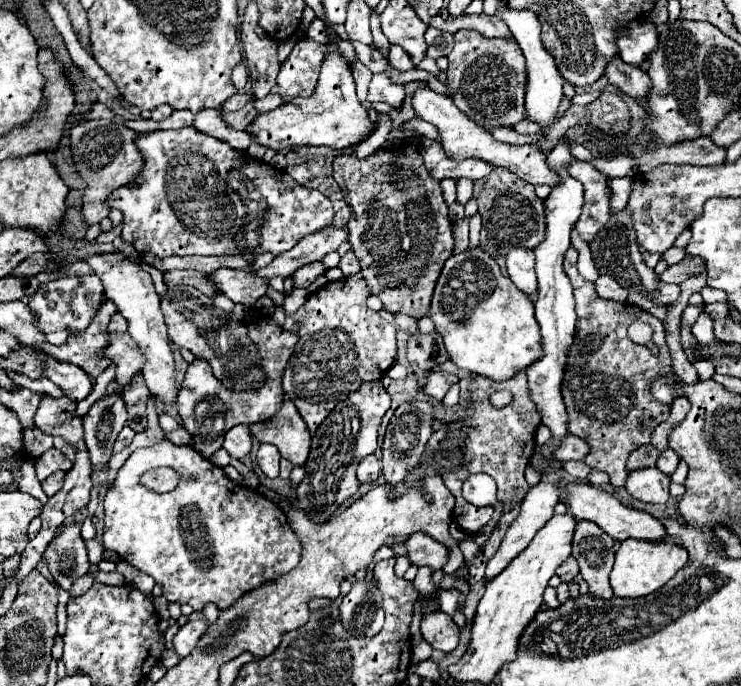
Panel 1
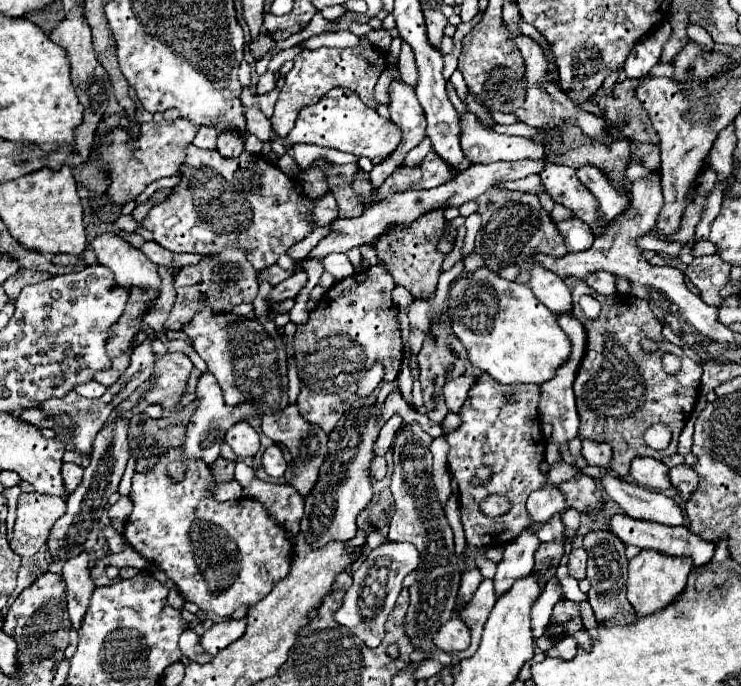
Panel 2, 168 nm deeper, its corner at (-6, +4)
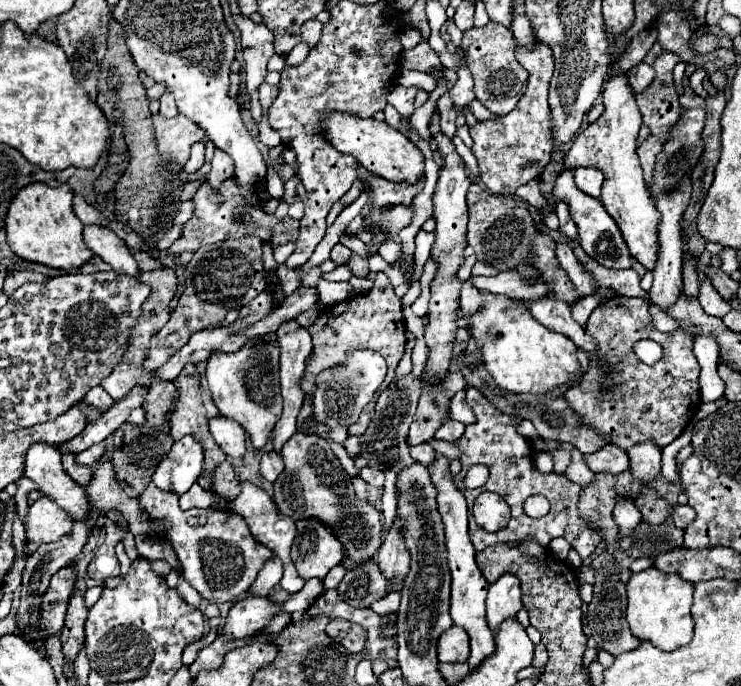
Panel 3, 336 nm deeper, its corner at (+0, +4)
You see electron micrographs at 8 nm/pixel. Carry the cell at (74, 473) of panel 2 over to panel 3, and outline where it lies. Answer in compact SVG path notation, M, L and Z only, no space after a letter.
M65 453L65 455L63 455L63 469L65 469L65 473L67 473L77 485L81 485L81 487L85 487L85 485L89 483L91 475L93 475L91 467L79 465L71 453Z

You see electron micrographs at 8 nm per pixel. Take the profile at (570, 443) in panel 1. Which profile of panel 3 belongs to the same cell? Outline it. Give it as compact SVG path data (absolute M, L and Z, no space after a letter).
M605 445L595 453L585 455L585 463L591 471L595 473L621 473L625 469L629 469L629 461L627 461L627 453L621 451L615 445Z

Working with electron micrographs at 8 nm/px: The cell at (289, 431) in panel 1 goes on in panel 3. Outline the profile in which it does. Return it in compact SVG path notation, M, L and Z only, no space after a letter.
M297 431L283 445L283 461L285 473L275 481L275 503L283 515L293 519L301 517L317 517L329 527L335 529L337 537L345 545L345 567L351 569L367 559L371 559L381 547L379 531L381 531L381 513L371 507L367 501L359 501L351 477L341 467L339 459L329 449L327 441L317 435L307 435Z

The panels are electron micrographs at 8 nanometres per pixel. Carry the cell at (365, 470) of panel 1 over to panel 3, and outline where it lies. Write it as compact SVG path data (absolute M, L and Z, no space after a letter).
M363 467L359 471L359 475L365 479L365 483L369 483L371 487L383 487L383 481L385 481L385 475L383 471L379 469L373 469L373 467Z

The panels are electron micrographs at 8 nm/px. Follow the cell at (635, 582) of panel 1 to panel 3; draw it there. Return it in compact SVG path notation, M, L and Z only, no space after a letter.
M657 567L631 573L627 581L627 599L627 623L637 639L647 639L663 651L673 651L691 641L693 619L689 609L693 599L693 585L685 583L685 579L681 579L679 575L663 573Z

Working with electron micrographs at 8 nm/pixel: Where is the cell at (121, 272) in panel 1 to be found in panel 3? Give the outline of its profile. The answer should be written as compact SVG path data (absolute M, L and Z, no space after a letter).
M85 225L83 227L83 243L95 255L99 255L105 263L109 263L113 267L113 271L139 277L141 271L137 267L137 261L133 259L125 241L119 239L113 231L99 227L99 225Z

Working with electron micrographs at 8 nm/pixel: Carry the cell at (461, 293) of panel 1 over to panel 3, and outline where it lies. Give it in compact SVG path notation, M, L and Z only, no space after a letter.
M479 291L479 295L483 297L483 307L469 319L471 325L467 329L477 343L481 359L485 359L485 369L493 375L495 383L501 389L513 393L545 393L575 377L575 373L579 371L579 361L575 355L577 347L569 337L557 331L549 331L545 325L537 323L537 319L531 317L529 307L519 299L509 299L505 295L485 295L483 291Z

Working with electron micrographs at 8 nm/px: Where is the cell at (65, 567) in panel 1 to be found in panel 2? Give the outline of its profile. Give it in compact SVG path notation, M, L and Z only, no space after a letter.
M77 555L63 565L63 579L67 585L67 609L71 627L79 629L89 607L91 593L95 589L95 581L91 579L89 571L89 555Z

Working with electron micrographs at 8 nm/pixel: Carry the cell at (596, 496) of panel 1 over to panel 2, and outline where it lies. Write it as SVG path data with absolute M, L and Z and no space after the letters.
M615 515L611 519L611 531L625 545L637 545L641 549L653 549L653 551L659 551L663 555L673 555L673 557L689 557L691 565L695 569L707 565L713 559L713 555L715 555L715 545L709 543L709 541L699 539L699 535L691 533L687 527L669 527L669 525L661 525L661 523L653 523L653 521L631 519L627 515Z

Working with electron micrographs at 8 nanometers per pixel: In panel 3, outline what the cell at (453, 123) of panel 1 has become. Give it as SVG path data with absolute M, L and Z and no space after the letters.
M565 171L565 175L557 175L555 185L553 185L553 197L557 201L565 201L569 205L569 213L571 213L573 221L579 225L579 243L591 259L595 259L603 267L613 267L613 269L627 269L631 265L629 249L627 249L627 243L623 241L623 235L621 235L617 223L605 211L605 207L599 199L593 199L575 187L573 171Z

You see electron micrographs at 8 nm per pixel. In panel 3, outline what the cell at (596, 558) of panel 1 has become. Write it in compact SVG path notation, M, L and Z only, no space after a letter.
M605 549L593 557L591 569L595 571L595 583L593 583L593 599L587 605L585 619L587 619L587 627L593 635L593 639L597 641L599 647L609 651L611 655L635 649L639 645L639 639L635 639L635 635L629 631L629 625L625 621L627 595L625 595L625 583L619 579L619 573L617 573L617 569L619 569L617 559L611 555L611 551Z

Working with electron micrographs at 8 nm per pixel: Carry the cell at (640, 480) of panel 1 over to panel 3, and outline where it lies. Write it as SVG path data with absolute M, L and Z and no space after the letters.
M639 443L627 451L629 471L635 481L649 485L661 473L661 449L655 443Z

